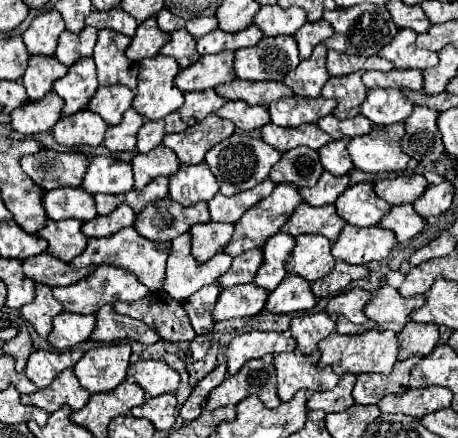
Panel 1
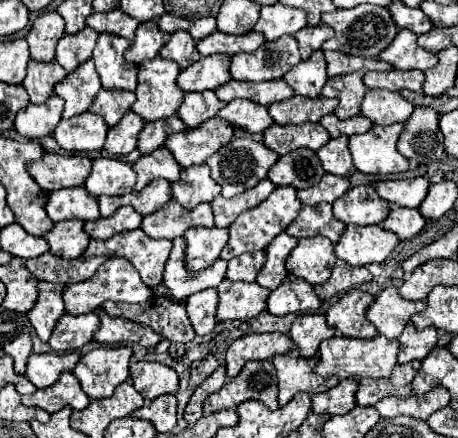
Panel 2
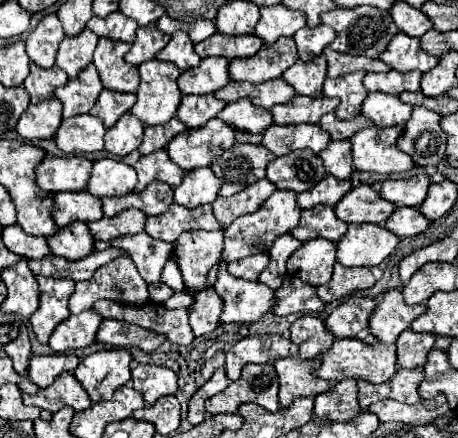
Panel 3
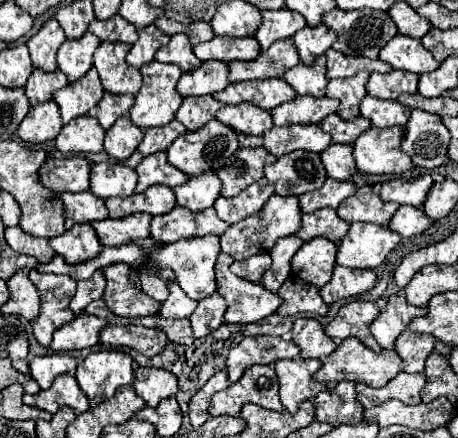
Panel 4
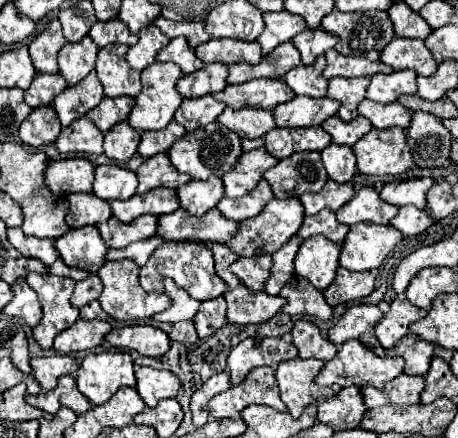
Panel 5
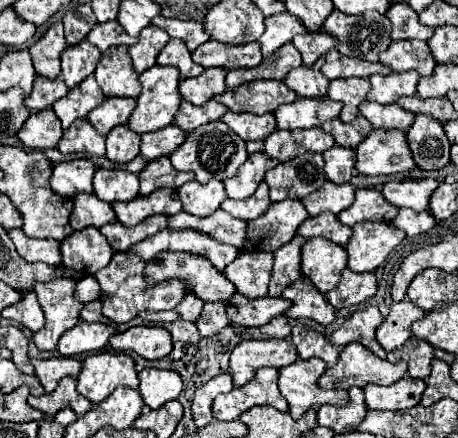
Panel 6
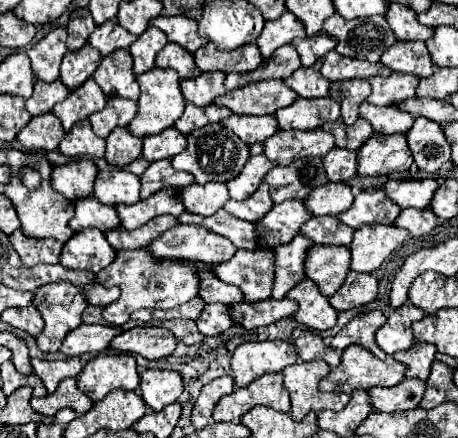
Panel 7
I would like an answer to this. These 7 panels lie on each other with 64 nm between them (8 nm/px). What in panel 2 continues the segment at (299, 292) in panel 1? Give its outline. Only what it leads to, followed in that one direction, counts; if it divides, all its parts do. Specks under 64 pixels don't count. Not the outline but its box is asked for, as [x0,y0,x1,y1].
[268,274,320,316]

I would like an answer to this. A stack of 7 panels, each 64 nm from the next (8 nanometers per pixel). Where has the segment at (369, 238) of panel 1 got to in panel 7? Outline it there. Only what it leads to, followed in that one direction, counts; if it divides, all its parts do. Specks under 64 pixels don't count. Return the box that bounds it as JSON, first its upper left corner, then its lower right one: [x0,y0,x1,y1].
[350,224,408,272]

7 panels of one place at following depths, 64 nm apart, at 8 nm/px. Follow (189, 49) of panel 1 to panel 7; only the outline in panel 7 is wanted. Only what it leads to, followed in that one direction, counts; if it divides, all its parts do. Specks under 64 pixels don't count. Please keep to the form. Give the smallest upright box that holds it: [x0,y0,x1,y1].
[156,42,202,78]

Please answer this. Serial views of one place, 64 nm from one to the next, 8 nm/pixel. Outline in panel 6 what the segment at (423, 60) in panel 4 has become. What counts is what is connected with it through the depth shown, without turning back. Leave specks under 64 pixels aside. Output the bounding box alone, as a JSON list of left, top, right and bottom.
[380,40,434,76]

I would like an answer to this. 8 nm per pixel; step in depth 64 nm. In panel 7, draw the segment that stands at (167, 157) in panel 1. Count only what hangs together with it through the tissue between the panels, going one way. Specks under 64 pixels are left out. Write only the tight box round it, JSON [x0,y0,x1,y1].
[140,160,194,198]

